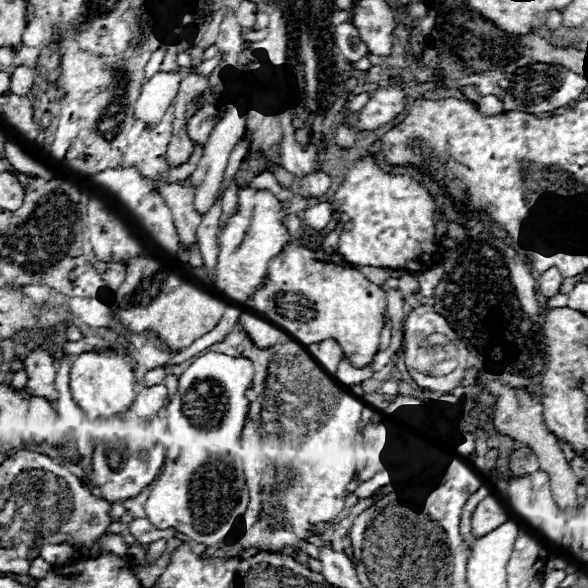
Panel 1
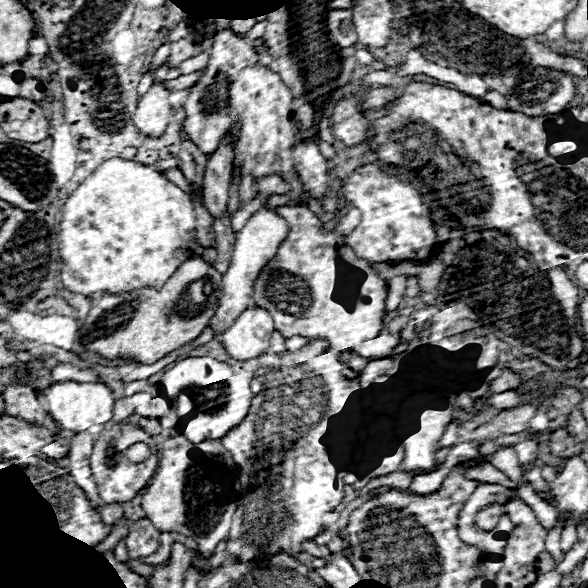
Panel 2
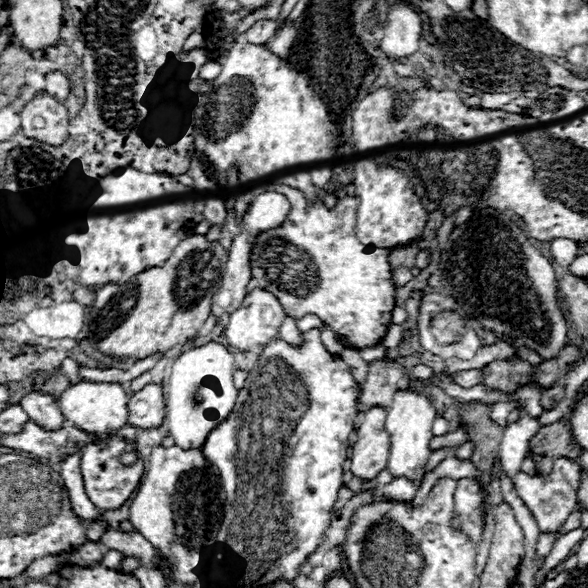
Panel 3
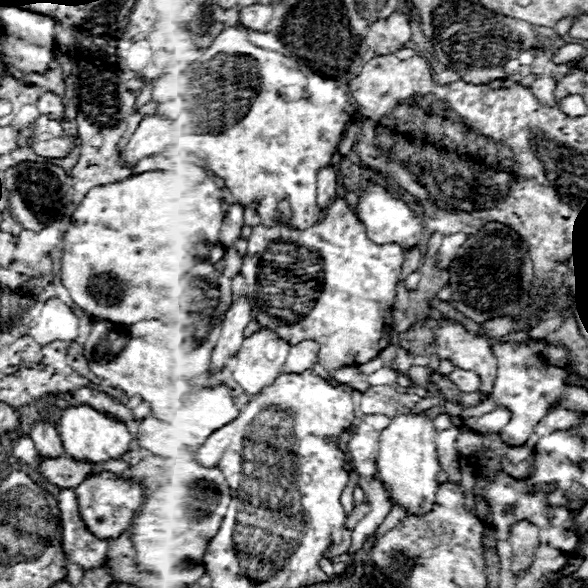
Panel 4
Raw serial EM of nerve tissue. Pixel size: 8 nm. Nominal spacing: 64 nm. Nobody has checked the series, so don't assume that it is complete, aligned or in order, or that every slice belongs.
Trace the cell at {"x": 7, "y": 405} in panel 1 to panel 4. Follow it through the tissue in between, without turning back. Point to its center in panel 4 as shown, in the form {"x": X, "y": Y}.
{"x": 66, "y": 472}

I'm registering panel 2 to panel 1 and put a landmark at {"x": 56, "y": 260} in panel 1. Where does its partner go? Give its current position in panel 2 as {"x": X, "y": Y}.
{"x": 32, "y": 283}

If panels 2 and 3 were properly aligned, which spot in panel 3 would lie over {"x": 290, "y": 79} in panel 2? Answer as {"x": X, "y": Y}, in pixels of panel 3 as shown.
{"x": 311, "y": 82}

